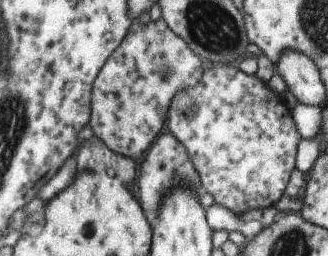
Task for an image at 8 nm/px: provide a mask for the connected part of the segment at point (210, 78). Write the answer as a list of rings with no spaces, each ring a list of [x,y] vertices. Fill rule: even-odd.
[[[205,63],[199,81],[172,97],[166,116],[170,134],[185,148],[198,173],[203,192],[208,192],[214,203],[225,206],[238,216],[254,208],[273,207],[282,196],[290,171],[294,168],[296,144],[300,136],[294,127],[290,108],[279,98],[279,94],[273,94],[267,88],[266,82],[242,73],[236,64]]]

